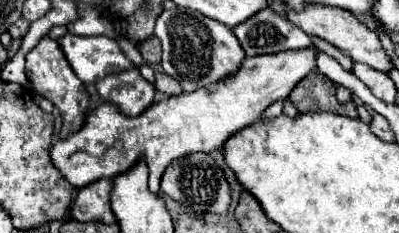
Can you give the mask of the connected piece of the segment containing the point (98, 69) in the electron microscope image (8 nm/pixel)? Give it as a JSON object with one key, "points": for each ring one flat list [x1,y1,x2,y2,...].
{"points":[[66,33,58,39,64,55,74,69,74,73,84,83,94,83,112,73,122,73,136,67,120,49,116,39,110,37,78,37]]}

